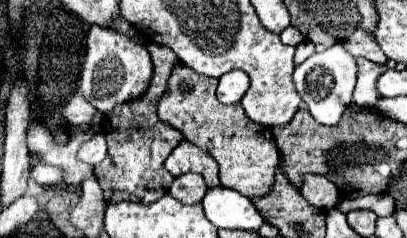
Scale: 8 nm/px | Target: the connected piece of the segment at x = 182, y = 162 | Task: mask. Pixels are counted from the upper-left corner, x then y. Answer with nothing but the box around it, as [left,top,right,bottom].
[164,141,220,187]

